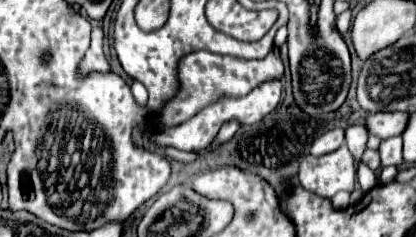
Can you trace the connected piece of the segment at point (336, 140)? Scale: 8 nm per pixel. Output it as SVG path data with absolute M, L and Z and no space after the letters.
M326 133L326 135L320 135L320 137L312 143L310 153L312 153L314 157L320 157L320 155L326 155L326 153L336 151L340 145L342 145L340 133Z

